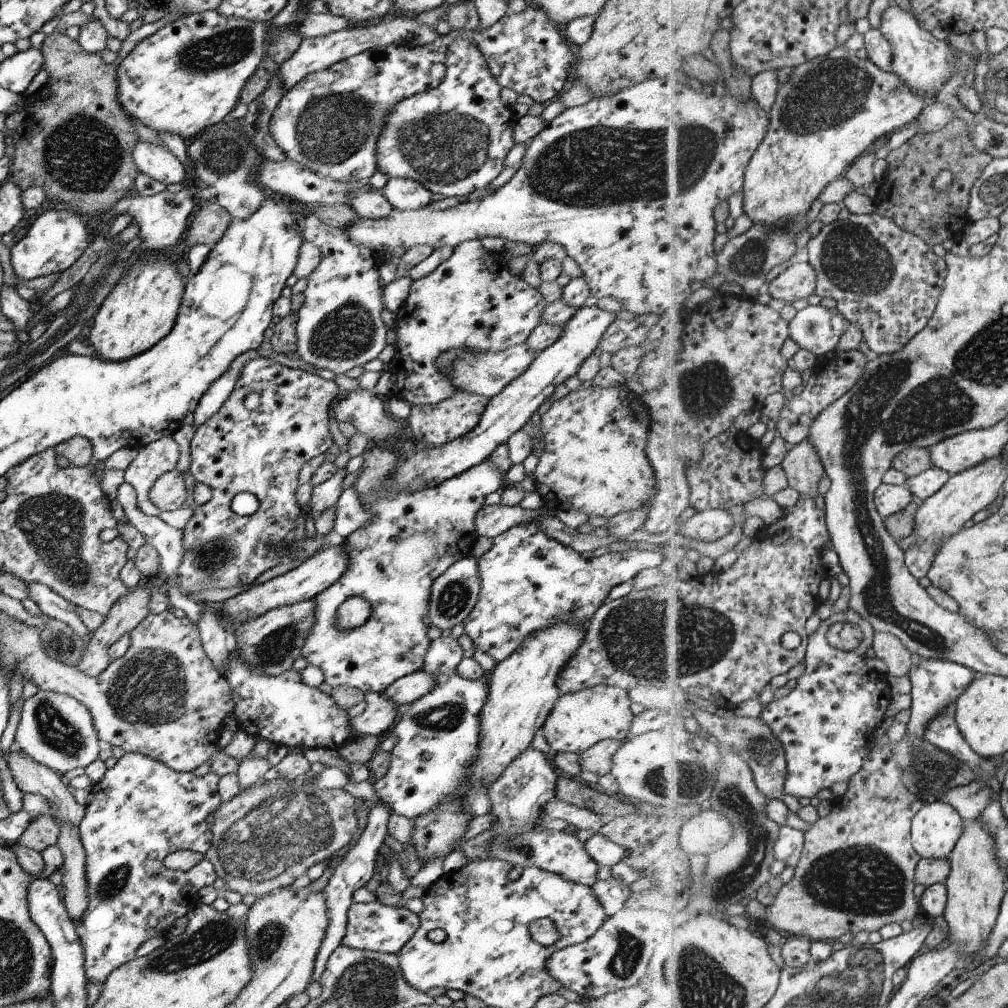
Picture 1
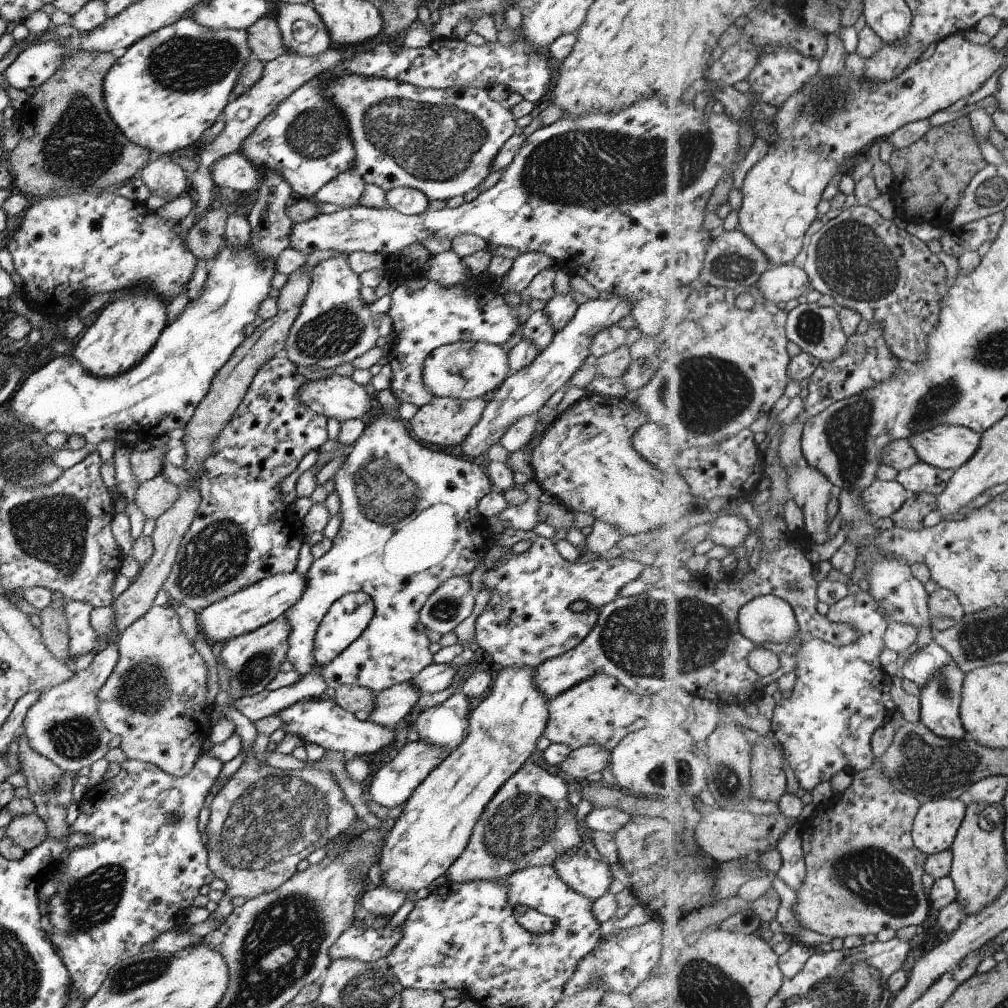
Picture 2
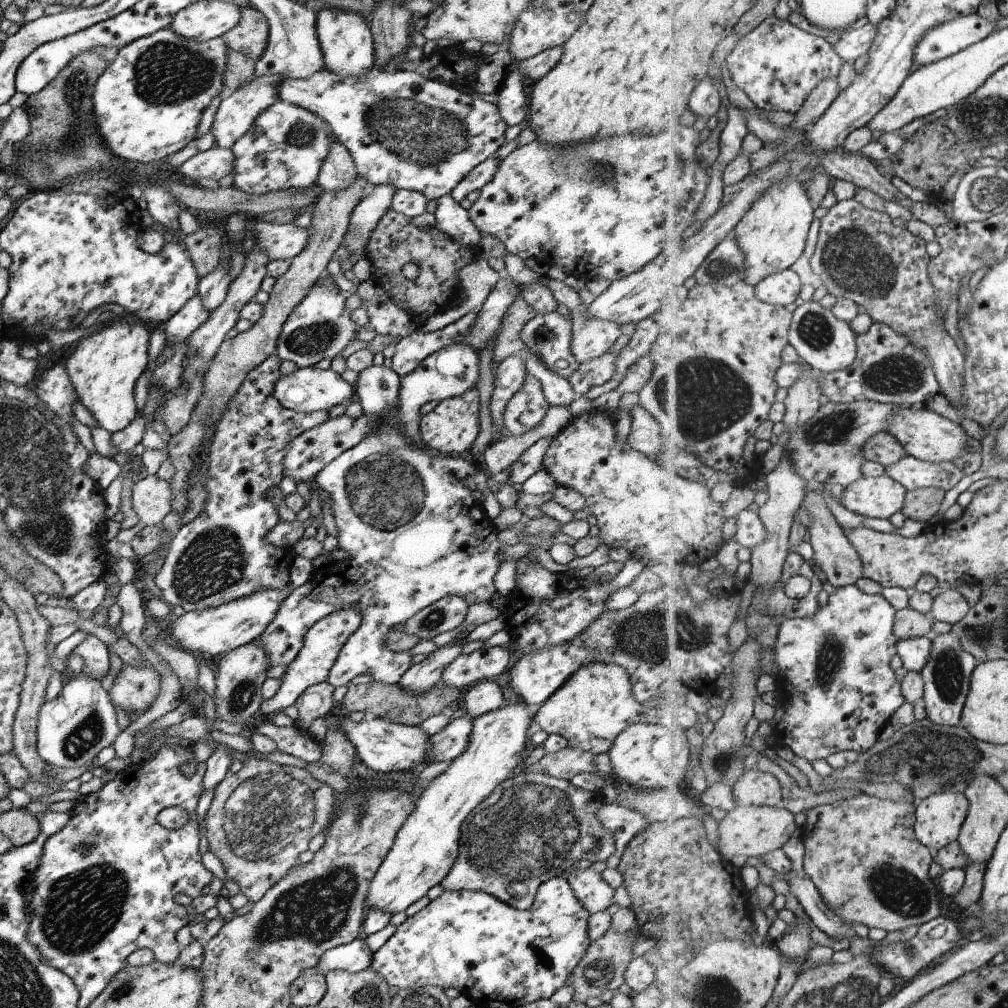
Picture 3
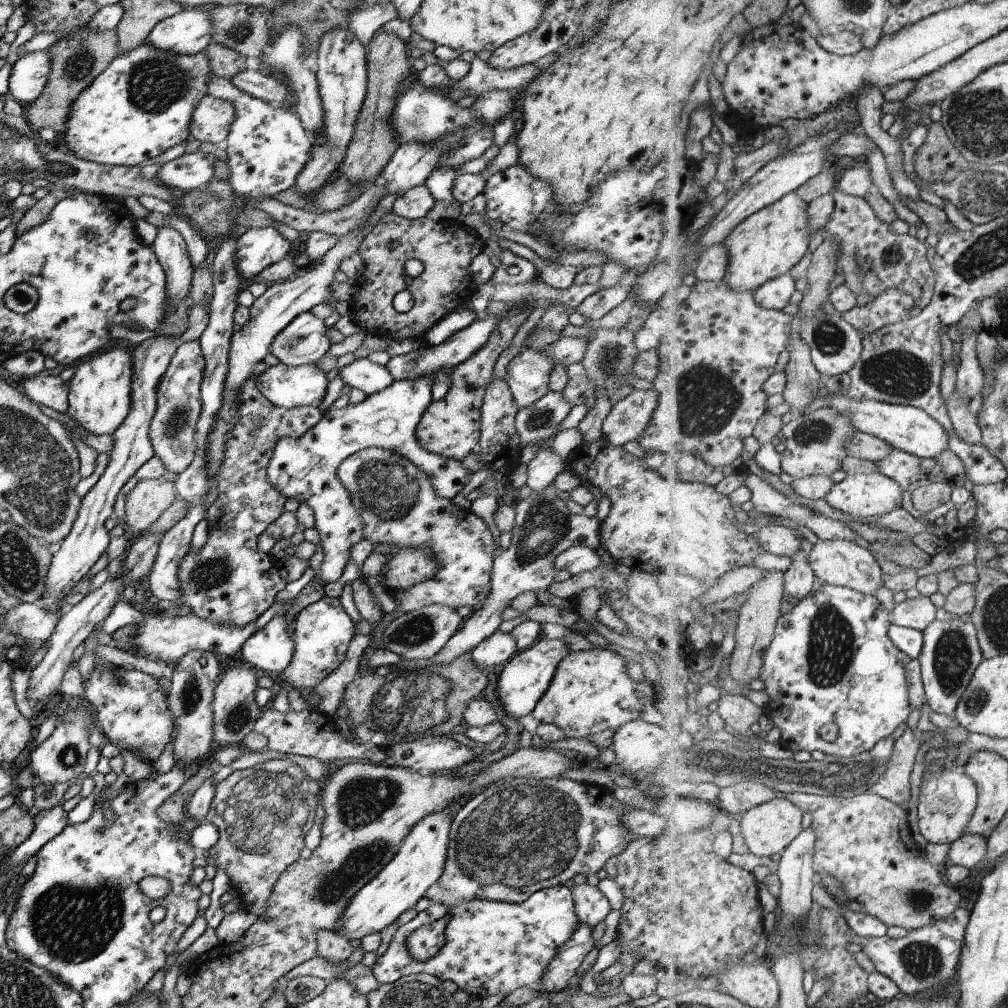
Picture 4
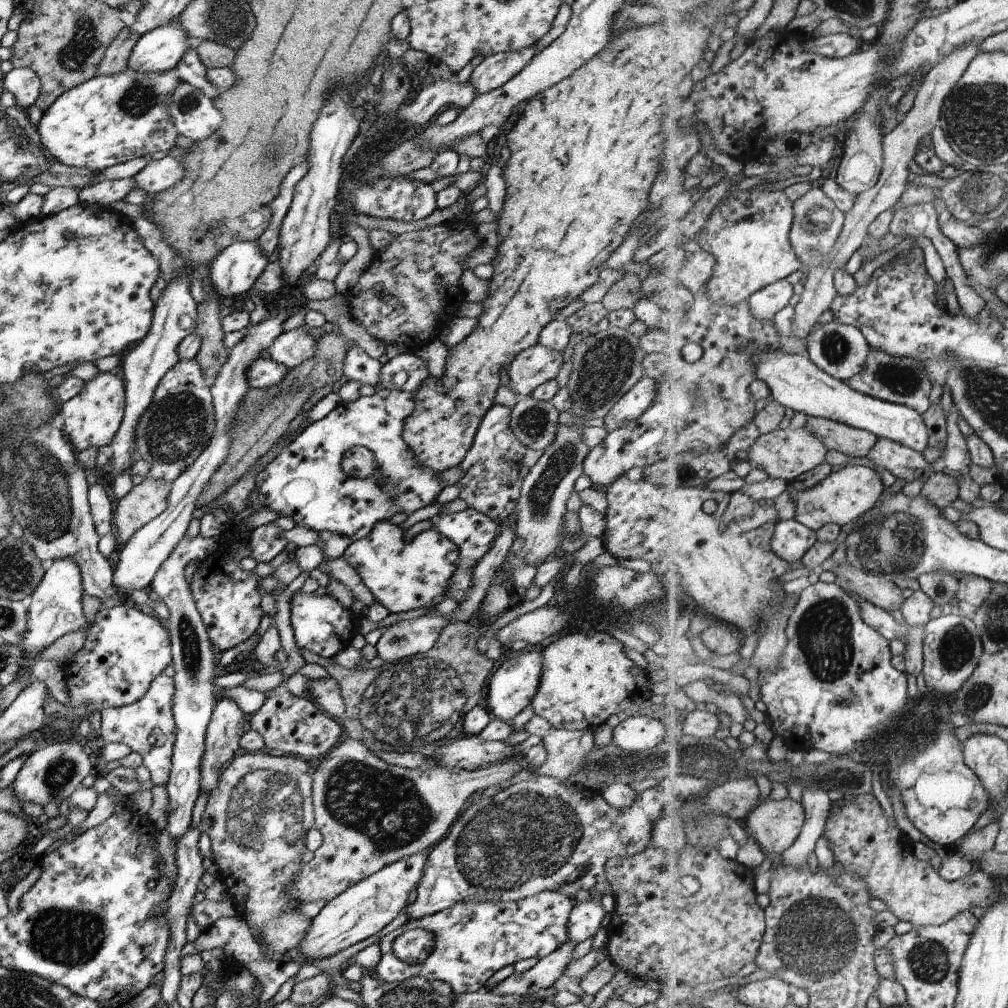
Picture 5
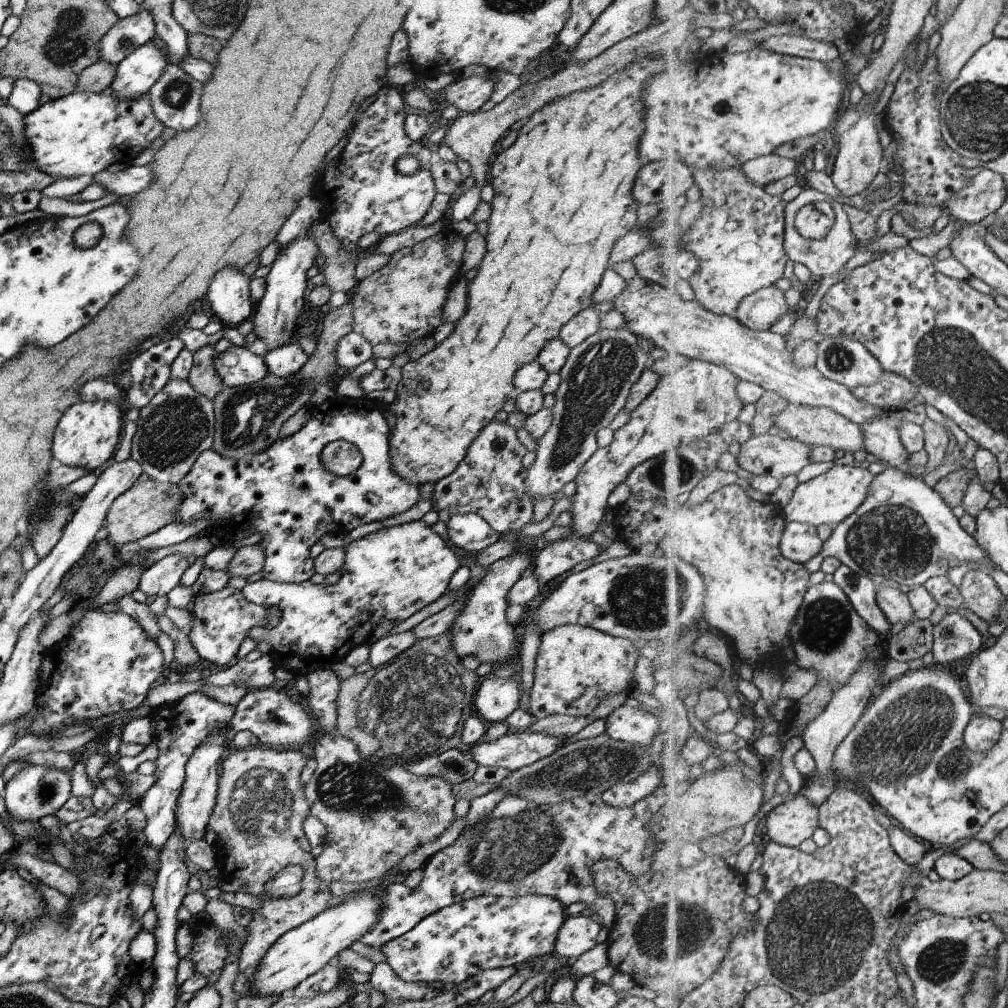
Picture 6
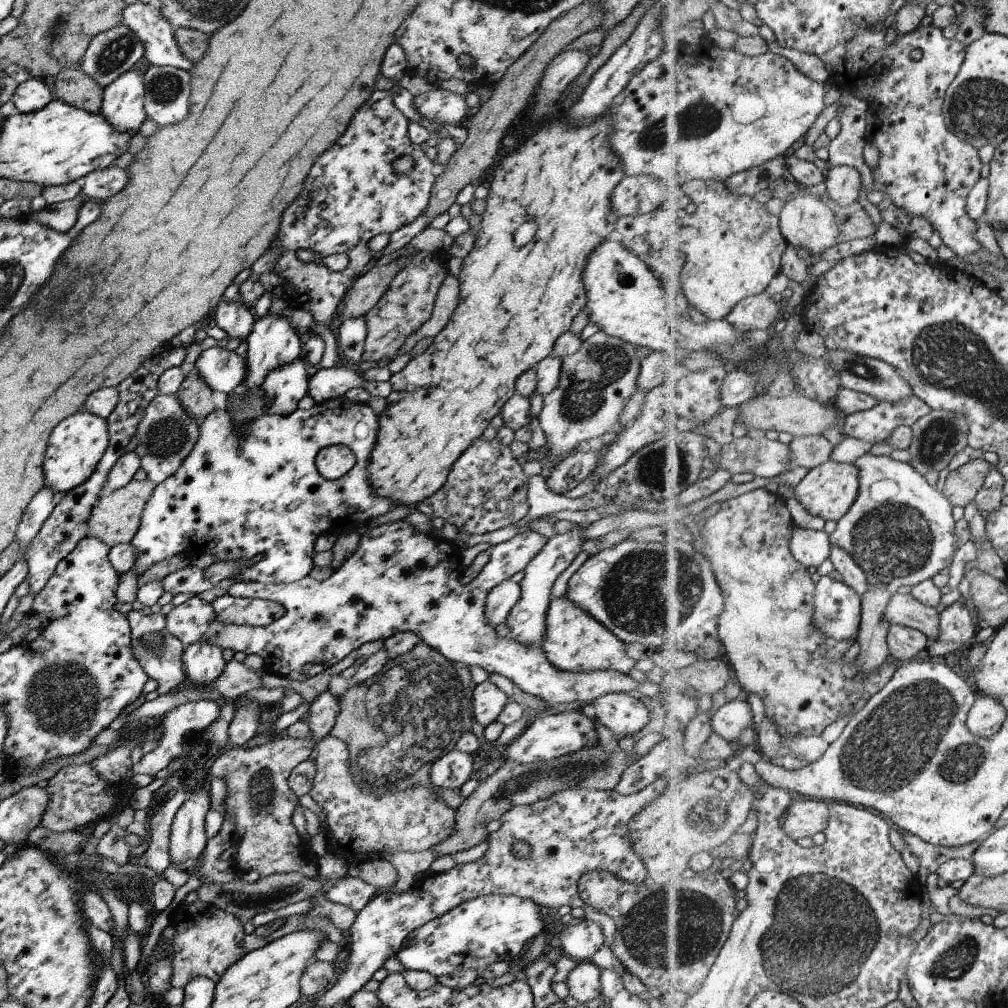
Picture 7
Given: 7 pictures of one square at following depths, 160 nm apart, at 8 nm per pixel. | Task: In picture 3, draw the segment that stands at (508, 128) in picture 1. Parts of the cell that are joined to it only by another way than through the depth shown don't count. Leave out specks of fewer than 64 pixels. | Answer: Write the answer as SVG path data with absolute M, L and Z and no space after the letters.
M373 67L361 76L339 76L323 68L309 78L281 80L277 99L301 106L321 118L351 156L356 174L366 183L374 187L389 184L396 189L419 192L427 200L437 200L450 194L457 182L504 144L507 125L499 116L497 106L471 93L475 92L460 92L457 87L423 78L415 72L391 73Z

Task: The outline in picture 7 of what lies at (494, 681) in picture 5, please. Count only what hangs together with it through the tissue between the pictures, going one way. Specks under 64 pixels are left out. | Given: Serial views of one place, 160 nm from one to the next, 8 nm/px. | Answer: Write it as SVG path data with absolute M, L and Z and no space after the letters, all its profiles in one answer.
M488 680L476 684L472 690L472 718L485 727L496 720L509 697Z

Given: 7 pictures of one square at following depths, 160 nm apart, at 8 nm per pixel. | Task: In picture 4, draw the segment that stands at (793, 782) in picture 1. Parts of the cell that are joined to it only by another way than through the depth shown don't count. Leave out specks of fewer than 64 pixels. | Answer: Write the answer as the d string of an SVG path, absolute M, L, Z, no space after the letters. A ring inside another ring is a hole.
M825 583L821 585L814 593L811 593L807 598L800 600L797 606L791 610L791 612L781 615L778 620L776 633L773 642L767 648L763 655L764 664L761 667L759 679L761 679L766 688L765 692L769 696L767 705L771 707L771 720L774 722L774 726L777 726L781 730L781 741L783 746L791 751L807 750L813 752L813 750L819 750L827 755L839 755L839 756L853 756L853 754L859 755L864 752L873 750L873 746L891 736L903 722L907 722L909 714L911 714L912 708L909 708L909 681L906 675L906 667L899 664L899 650L900 648L892 641L892 638L888 634L890 626L892 624L892 614L887 612L881 602L874 596L863 594L858 590L853 590L851 587L844 587L843 585L832 585ZM827 722L835 722L839 730L838 737L832 742L823 740L821 736L821 728L827 724Z

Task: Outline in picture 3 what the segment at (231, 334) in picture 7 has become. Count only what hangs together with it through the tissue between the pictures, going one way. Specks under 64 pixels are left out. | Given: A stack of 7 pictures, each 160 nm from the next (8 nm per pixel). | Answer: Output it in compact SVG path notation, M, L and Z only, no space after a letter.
M255 218L255 222L248 227L253 228L255 246L267 254L269 261L293 259L309 240L307 226L300 228L292 223L279 225Z

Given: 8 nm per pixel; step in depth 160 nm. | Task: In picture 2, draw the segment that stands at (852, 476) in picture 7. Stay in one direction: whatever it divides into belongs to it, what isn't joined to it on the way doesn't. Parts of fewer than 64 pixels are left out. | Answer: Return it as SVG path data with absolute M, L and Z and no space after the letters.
M876 479L863 494L865 508L875 519L892 518L909 500L911 493L898 481Z

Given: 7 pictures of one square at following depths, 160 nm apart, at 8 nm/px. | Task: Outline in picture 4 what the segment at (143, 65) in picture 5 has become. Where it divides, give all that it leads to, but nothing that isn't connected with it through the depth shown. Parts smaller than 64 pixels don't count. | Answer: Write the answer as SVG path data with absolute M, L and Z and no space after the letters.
M206 6L183 8L170 17L157 21L145 41L158 51L194 55L210 41L210 17Z

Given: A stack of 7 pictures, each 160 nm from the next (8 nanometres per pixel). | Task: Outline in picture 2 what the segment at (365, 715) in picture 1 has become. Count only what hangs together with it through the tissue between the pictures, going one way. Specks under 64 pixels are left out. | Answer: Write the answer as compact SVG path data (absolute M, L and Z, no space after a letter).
M409 681L381 690L373 696L373 710L367 720L394 730L399 720L414 713L413 705L420 695L421 692Z

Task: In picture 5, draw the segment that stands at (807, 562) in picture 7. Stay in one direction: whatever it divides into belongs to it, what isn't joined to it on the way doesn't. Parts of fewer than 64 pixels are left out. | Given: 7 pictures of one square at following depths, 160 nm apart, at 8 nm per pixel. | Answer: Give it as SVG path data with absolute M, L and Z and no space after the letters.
M796 519L777 522L771 548L779 558L787 562L799 562L817 542L817 531Z

